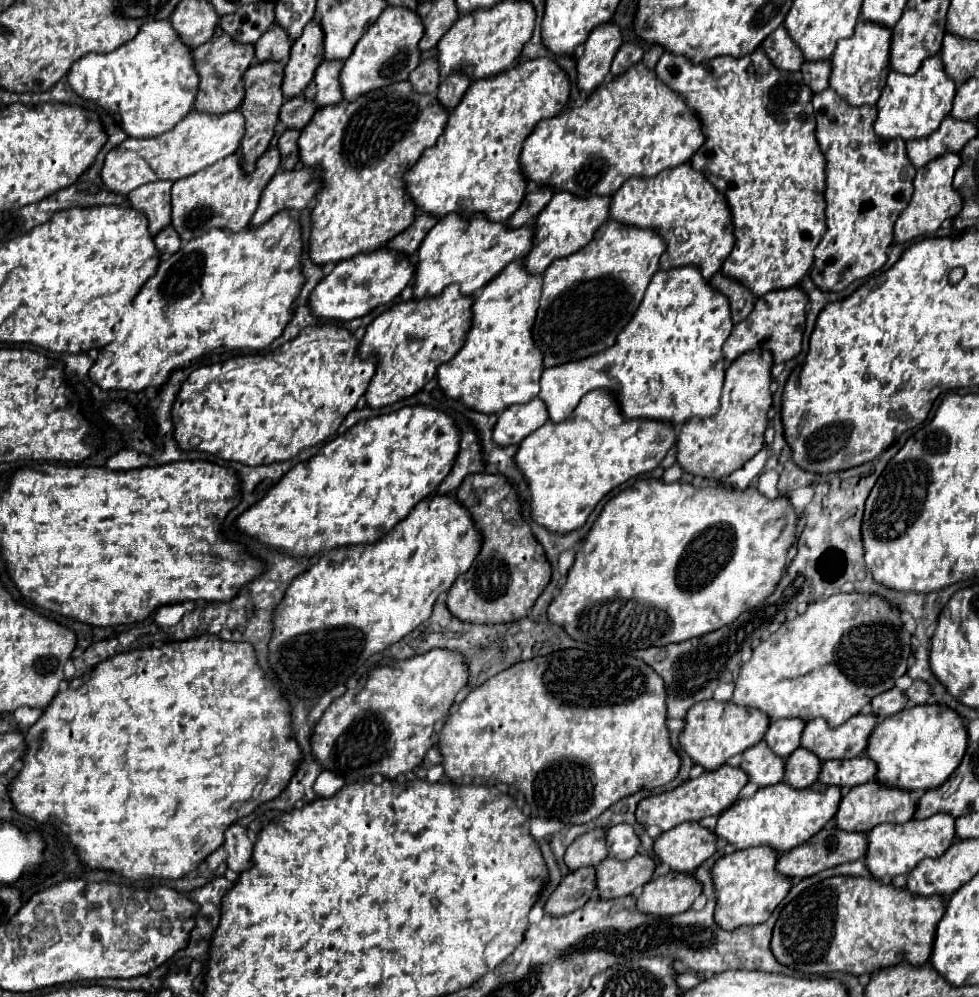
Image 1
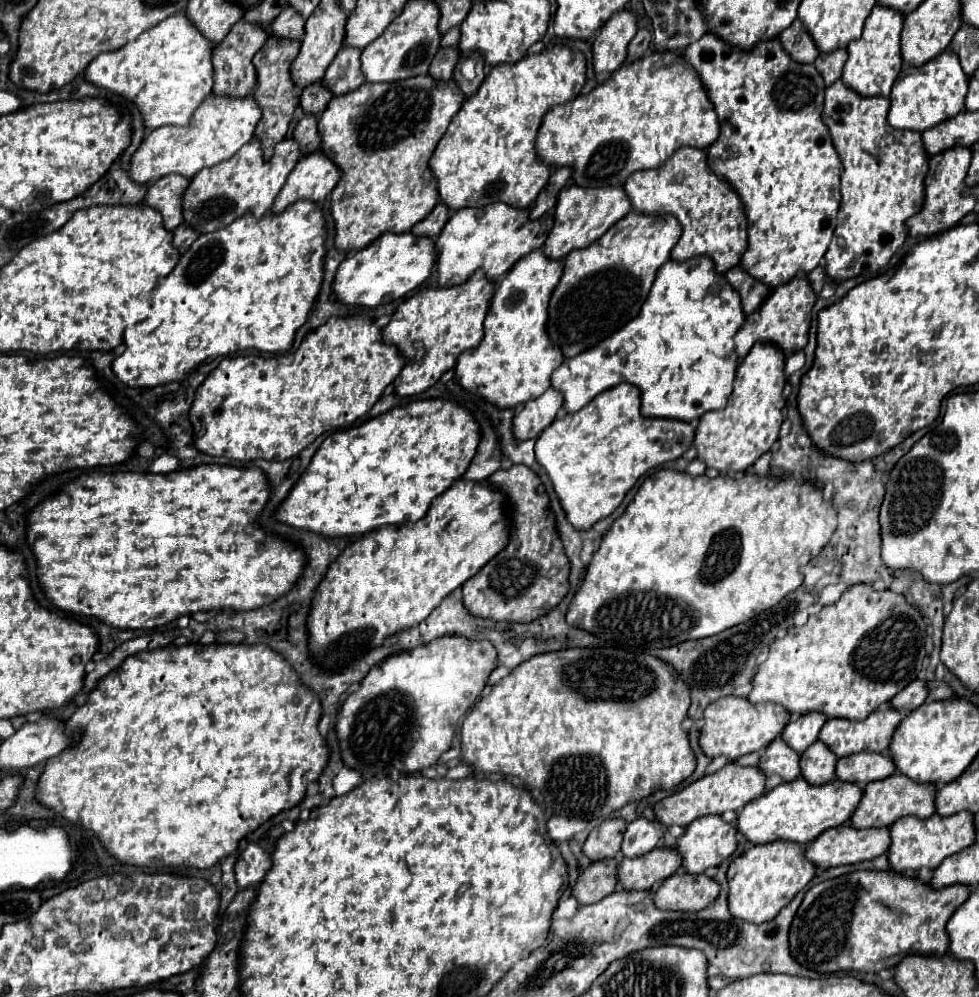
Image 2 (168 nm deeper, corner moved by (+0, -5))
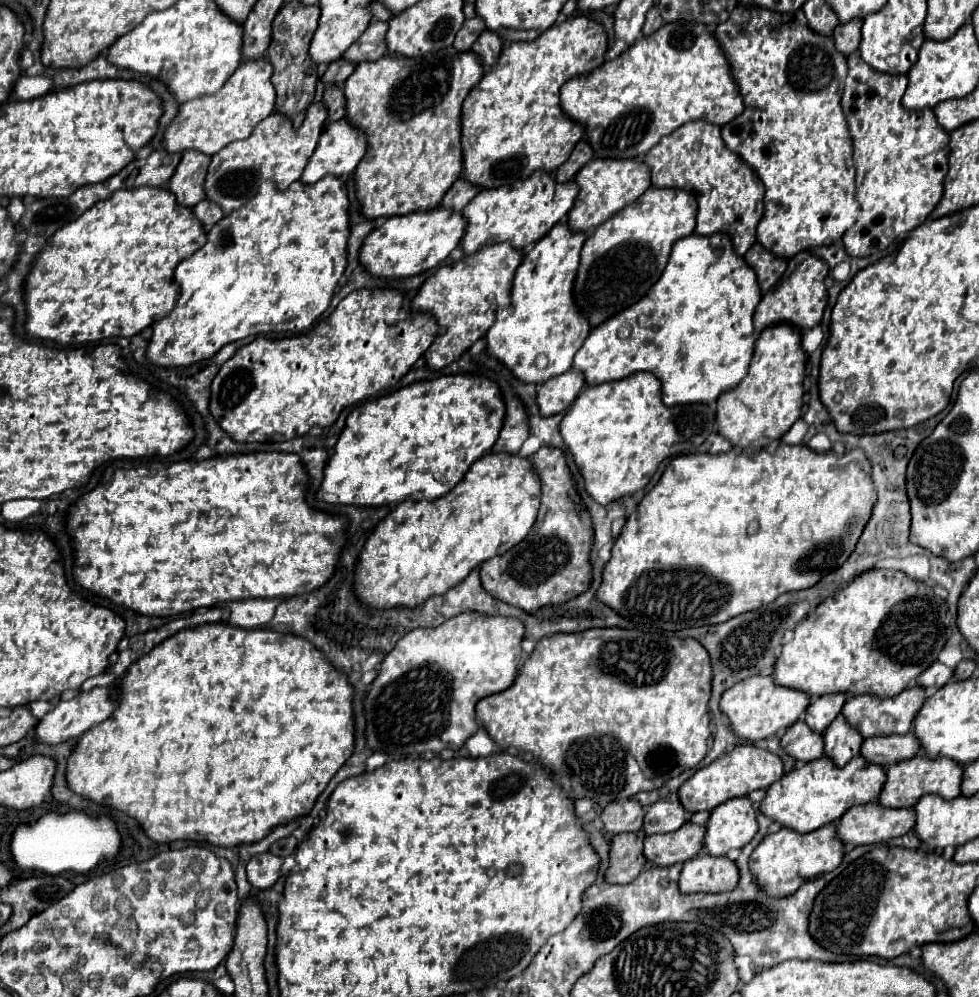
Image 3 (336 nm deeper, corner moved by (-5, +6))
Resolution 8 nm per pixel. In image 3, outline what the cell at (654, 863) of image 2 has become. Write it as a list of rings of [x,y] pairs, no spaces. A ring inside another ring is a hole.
[[[687,822],[675,832],[647,836],[643,844],[643,856],[657,868],[667,868],[675,862],[691,860],[703,848],[703,832],[705,826]]]

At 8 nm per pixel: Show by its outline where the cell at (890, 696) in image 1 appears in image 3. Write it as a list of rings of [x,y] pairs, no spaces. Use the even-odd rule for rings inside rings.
[[[933,662],[919,678],[917,678],[917,686],[921,686],[927,696],[937,692],[941,686],[945,686],[949,680],[953,678],[953,670],[947,668],[945,664],[941,662]]]

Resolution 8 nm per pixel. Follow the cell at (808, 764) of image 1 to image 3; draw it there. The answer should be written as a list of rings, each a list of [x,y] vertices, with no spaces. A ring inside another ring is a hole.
[[[837,716],[831,726],[823,732],[823,744],[825,744],[825,756],[831,758],[835,766],[845,766],[853,756],[859,754],[861,748],[861,734],[853,730],[843,716]]]

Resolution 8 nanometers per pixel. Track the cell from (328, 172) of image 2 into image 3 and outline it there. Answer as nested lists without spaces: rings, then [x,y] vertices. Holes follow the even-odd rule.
[[[347,120],[329,124],[323,130],[319,144],[313,156],[309,158],[299,182],[315,184],[317,180],[329,174],[331,176],[351,174],[357,168],[359,160],[363,158],[365,148],[367,148],[365,134],[347,124]]]

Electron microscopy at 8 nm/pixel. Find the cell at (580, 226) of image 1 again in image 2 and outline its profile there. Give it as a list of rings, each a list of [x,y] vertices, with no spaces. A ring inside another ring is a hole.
[[[568,183],[556,203],[554,211],[554,227],[544,243],[544,253],[550,259],[564,259],[572,249],[588,247],[598,237],[602,237],[616,221],[632,211],[632,203],[624,191],[624,187],[580,187],[576,183]]]

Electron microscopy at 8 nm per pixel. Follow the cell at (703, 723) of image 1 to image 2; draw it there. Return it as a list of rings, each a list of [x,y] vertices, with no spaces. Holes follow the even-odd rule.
[[[728,695],[722,697],[706,707],[704,713],[706,725],[700,733],[700,745],[708,757],[720,757],[726,755],[728,759],[738,759],[742,755],[748,755],[752,751],[760,751],[762,747],[770,745],[782,731],[784,725],[790,721],[790,713],[778,703],[750,703],[746,697]]]

